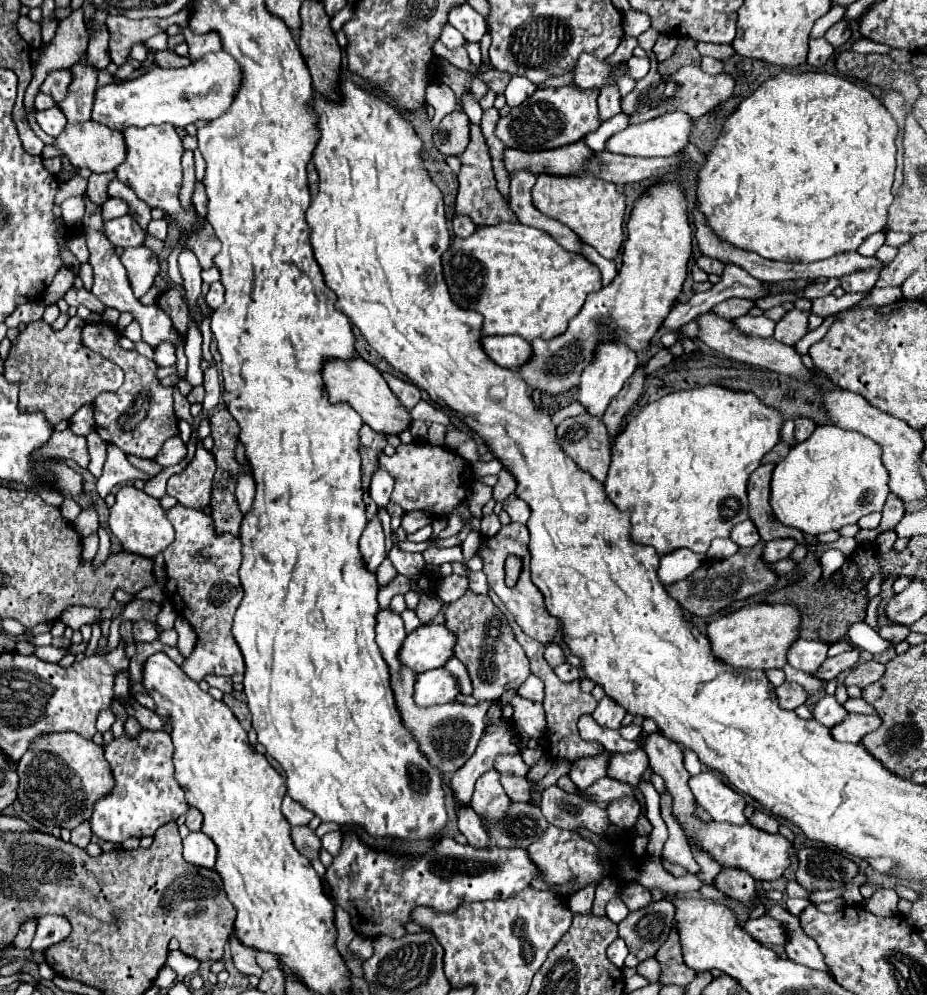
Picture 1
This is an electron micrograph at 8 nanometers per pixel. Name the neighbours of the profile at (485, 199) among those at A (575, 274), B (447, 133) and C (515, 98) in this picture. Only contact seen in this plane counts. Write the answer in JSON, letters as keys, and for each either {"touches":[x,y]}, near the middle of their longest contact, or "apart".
{"A":{"touches":[497,223]},"B":{"touches":[469,139]},"C":"apart"}

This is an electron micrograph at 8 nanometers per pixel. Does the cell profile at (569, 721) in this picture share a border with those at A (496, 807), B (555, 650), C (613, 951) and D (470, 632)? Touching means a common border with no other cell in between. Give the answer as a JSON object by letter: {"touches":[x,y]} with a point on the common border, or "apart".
{"A":"apart","B":{"touches":[545,658]},"C":"apart","D":{"touches":[523,649]}}

